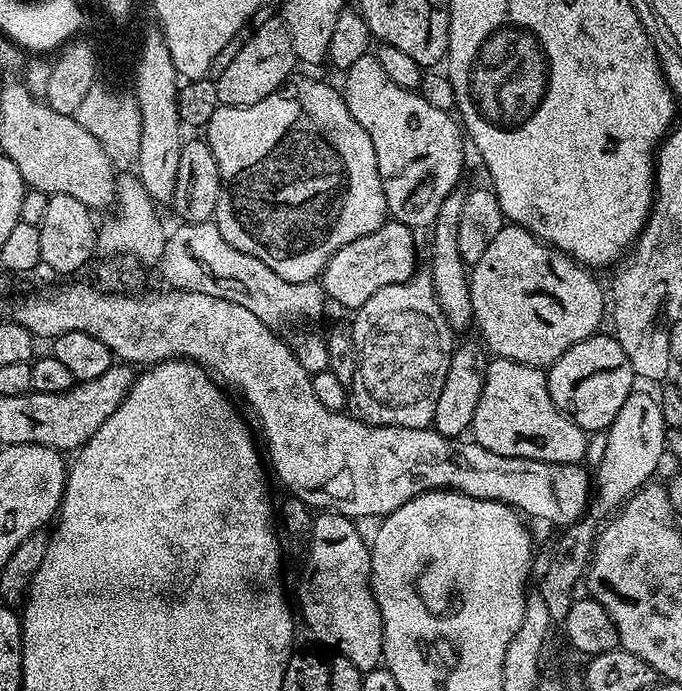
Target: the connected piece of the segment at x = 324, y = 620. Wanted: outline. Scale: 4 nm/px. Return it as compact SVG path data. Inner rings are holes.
M321 511L311 521L312 545L308 548L308 581L300 588L304 624L320 644L358 666L363 674L381 667L384 627L372 592L372 554L369 541L356 529L357 521L337 512Z

